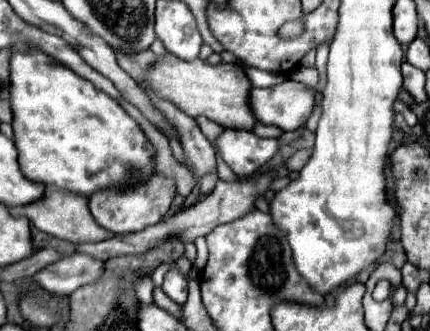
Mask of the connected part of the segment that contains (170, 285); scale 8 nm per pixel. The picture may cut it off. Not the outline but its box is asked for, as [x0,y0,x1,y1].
[163,263,187,305]

